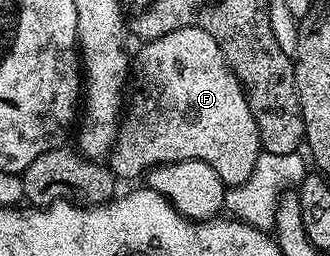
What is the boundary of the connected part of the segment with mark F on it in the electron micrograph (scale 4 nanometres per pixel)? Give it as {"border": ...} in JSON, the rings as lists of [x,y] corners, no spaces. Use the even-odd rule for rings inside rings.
{"border":[[[180,24],[177,25],[174,32],[170,32],[161,38],[156,38],[153,42],[143,43],[139,48],[141,50],[137,54],[135,51],[134,57],[130,62],[130,97],[126,102],[126,113],[120,123],[120,132],[116,139],[114,153],[110,158],[112,173],[120,180],[124,180],[124,178],[143,179],[148,171],[155,166],[165,166],[166,164],[185,162],[186,160],[198,160],[199,162],[210,164],[210,168],[214,168],[214,172],[218,172],[218,176],[224,181],[225,187],[246,184],[246,180],[250,180],[250,172],[254,172],[254,166],[258,164],[258,158],[262,153],[260,133],[258,132],[258,124],[250,112],[248,97],[244,94],[244,85],[236,79],[234,72],[228,67],[227,60],[222,56],[222,48],[218,48],[214,36],[210,36],[210,32],[206,32],[201,26]]]}

